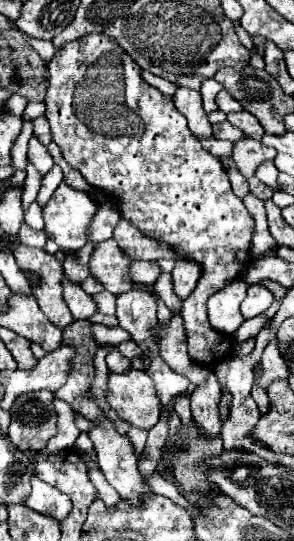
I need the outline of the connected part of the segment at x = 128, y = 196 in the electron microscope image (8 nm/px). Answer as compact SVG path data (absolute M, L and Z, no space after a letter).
M88 34L84 36L84 40L76 40L76 44L64 44L64 48L60 48L60 52L56 52L52 56L52 60L48 62L48 94L46 94L46 118L50 120L50 126L52 126L52 140L62 148L62 154L66 158L66 162L78 170L90 186L96 186L100 190L104 190L108 196L112 198L118 198L118 210L122 214L122 218L130 220L132 224L136 224L144 234L156 238L156 240L164 240L168 242L170 246L174 246L174 250L178 252L178 258L188 258L188 260L194 260L198 264L202 264L202 276L198 280L198 286L196 290L184 300L184 306L182 306L182 318L184 318L184 326L186 326L186 334L188 334L188 354L194 362L198 364L218 364L220 360L228 358L230 350L232 350L232 338L230 336L224 336L220 332L216 332L210 322L208 322L208 316L206 316L206 300L216 292L220 290L224 284L236 280L242 276L242 270L246 270L248 266L248 248L250 248L250 236L252 236L252 228L254 228L254 222L250 218L250 214L246 212L242 200L238 196L232 194L232 188L230 188L230 182L228 182L228 174L226 170L222 168L220 160L216 156L212 156L210 152L204 152L204 148L200 148L200 140L192 136L190 128L188 128L188 122L184 118L184 114L178 112L178 108L174 106L174 100L170 96L164 96L162 92L158 92L156 88L152 88L148 82L144 82L142 78L142 68L128 56L128 52L124 52L124 48L120 48L110 36L100 36L100 34Z

